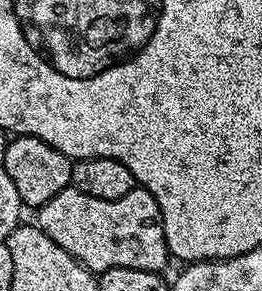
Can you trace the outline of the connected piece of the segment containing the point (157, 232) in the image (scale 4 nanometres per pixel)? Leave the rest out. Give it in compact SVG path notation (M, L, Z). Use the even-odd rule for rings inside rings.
M69 186L54 194L35 216L39 228L93 274L111 268L163 273L170 261L160 207L145 188L137 186L122 198L107 200L82 194L82 190Z

